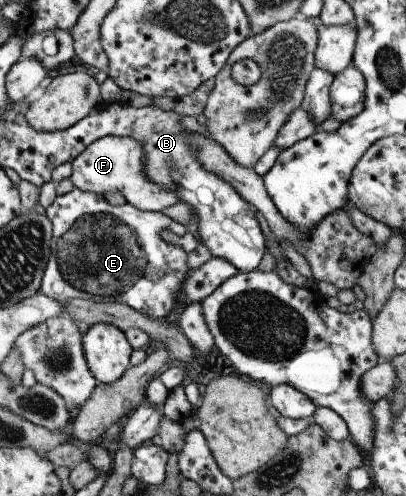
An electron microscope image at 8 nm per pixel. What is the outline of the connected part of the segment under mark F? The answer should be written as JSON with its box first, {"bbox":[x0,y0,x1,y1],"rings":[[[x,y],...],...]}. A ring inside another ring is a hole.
{"bbox":[71,135,179,212],"rings":[[[115,135],[105,136],[93,142],[93,144],[89,144],[71,162],[71,182],[80,190],[95,192],[101,194],[101,196],[104,196],[107,192],[121,192],[128,204],[141,211],[160,212],[169,208],[169,206],[173,206],[173,204],[179,203],[179,198],[175,196],[175,192],[147,180],[145,168],[143,168],[143,158],[145,158],[143,152],[145,150],[143,150],[141,144],[137,143],[137,140]]]}

